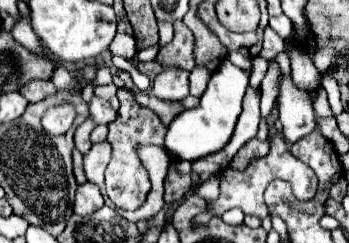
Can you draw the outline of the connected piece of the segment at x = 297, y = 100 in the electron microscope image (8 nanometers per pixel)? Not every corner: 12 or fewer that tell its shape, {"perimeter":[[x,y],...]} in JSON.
{"perimeter":[[288,55],[275,57],[284,78],[279,120],[291,144],[311,134],[311,92],[292,82]]}

